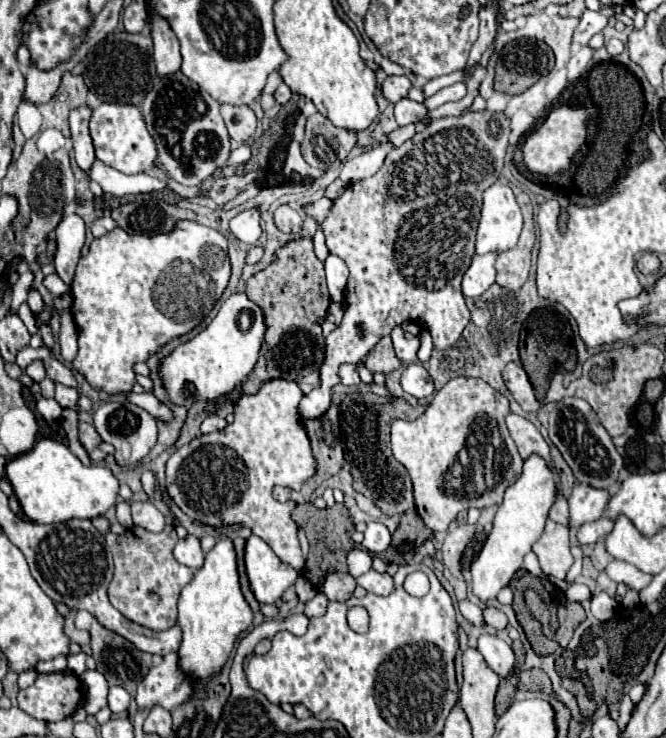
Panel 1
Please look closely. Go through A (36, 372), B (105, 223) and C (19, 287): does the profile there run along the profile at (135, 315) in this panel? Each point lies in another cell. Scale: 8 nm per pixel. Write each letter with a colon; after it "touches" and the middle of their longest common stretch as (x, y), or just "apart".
A: apart
B: touches (106, 233)
C: apart

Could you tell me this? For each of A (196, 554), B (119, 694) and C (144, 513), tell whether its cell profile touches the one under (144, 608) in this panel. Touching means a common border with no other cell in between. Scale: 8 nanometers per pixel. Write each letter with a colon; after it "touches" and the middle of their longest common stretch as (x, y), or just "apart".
A: touches (178, 561)
B: apart
C: touches (151, 531)

